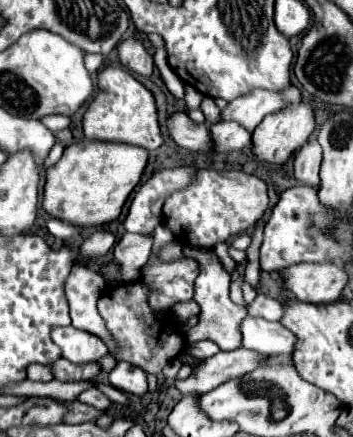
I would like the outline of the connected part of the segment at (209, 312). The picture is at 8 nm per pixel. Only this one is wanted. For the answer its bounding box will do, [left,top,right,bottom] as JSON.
[183,247,247,351]

